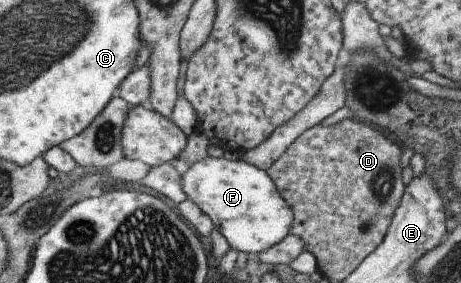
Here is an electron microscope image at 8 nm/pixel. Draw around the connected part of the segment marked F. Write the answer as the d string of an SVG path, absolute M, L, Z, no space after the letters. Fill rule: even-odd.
M206 157L193 162L180 174L180 188L186 199L210 218L232 250L256 254L288 235L292 224L290 206L280 198L266 171L243 160Z

